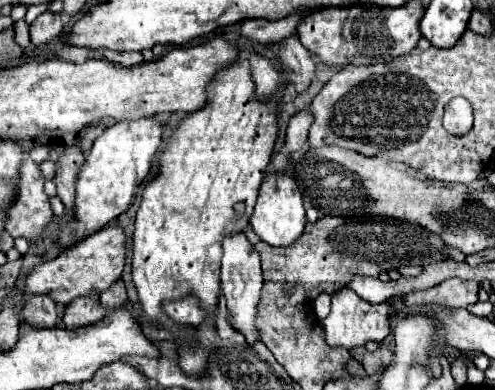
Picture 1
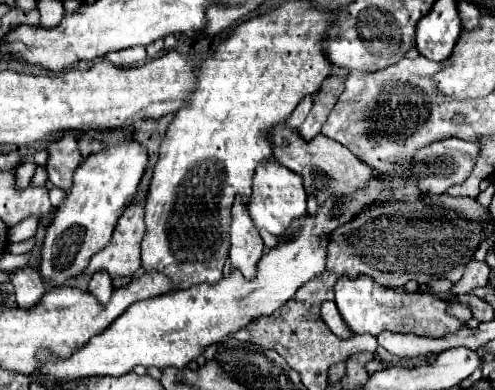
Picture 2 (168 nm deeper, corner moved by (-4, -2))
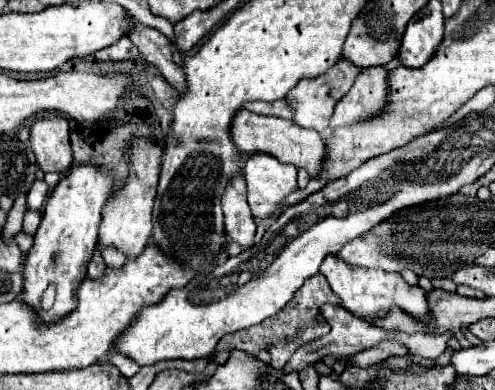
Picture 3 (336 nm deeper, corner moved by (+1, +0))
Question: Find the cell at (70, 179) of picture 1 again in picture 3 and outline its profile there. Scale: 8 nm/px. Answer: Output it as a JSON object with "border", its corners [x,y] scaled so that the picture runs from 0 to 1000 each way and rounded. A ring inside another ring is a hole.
{"border":[[[123,297],[75,303],[63,328],[63,385],[91,446],[139,436],[147,421],[147,395],[135,308]]]}

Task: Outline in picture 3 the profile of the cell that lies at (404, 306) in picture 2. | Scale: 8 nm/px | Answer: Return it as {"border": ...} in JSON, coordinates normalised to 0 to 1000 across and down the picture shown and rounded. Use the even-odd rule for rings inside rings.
{"border":[[[665,651],[648,677],[648,703],[665,718],[669,744],[689,764],[689,785],[721,815],[733,815],[733,821],[778,815],[786,805],[790,785],[806,785],[826,810],[838,810],[838,821],[846,831],[859,831],[871,841],[879,831],[875,805],[867,795],[867,774],[863,774],[863,749],[846,733],[826,733],[814,718],[814,708],[802,697],[770,697],[770,692],[754,692],[754,687],[705,682],[705,677],[681,667],[673,651]]]}

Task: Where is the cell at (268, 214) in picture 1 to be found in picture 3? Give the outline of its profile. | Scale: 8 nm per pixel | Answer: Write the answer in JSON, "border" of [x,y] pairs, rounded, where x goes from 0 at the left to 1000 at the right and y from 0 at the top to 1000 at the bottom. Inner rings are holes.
{"border":[[[511,395],[491,431],[491,451],[499,462],[499,513],[503,513],[507,544],[523,564],[556,559],[560,538],[576,523],[580,503],[592,497],[600,482],[600,431],[584,421],[568,421],[560,405],[543,395]]]}

